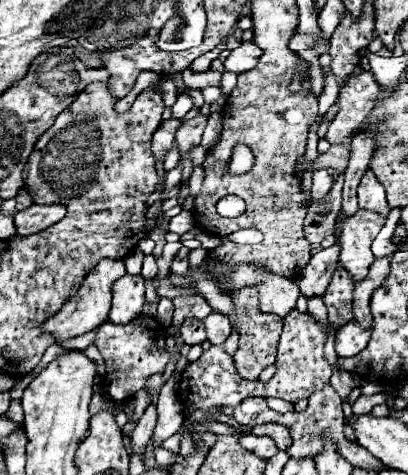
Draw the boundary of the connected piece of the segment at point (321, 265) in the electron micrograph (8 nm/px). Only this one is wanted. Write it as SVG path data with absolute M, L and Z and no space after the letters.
M341 220L335 226L337 242L333 246L329 246L329 248L323 248L317 254L313 254L307 268L299 274L297 284L299 284L301 294L305 298L323 296L329 282L331 282L331 278L333 278L333 272L339 268L339 232L341 232Z

